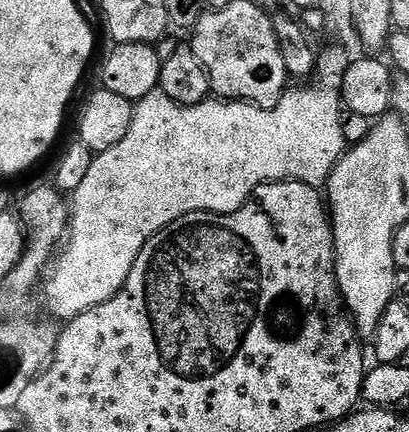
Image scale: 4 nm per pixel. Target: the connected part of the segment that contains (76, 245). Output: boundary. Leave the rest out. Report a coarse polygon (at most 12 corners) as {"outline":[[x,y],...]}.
{"outline":[[336,90],[272,108],[135,101],[71,193],[42,280],[57,321],[142,246],[344,157]]}

